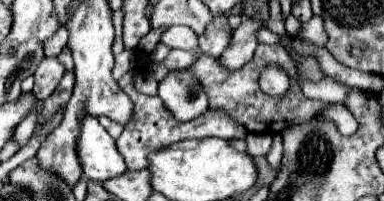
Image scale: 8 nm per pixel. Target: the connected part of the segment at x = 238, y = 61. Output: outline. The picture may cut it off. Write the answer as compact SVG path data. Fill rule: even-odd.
M251 19L243 21L233 37L231 37L231 43L227 45L227 49L219 55L219 65L225 69L225 71L237 71L241 69L255 53L255 47L257 47L257 37L255 37L255 31L263 27L263 23L253 23Z

